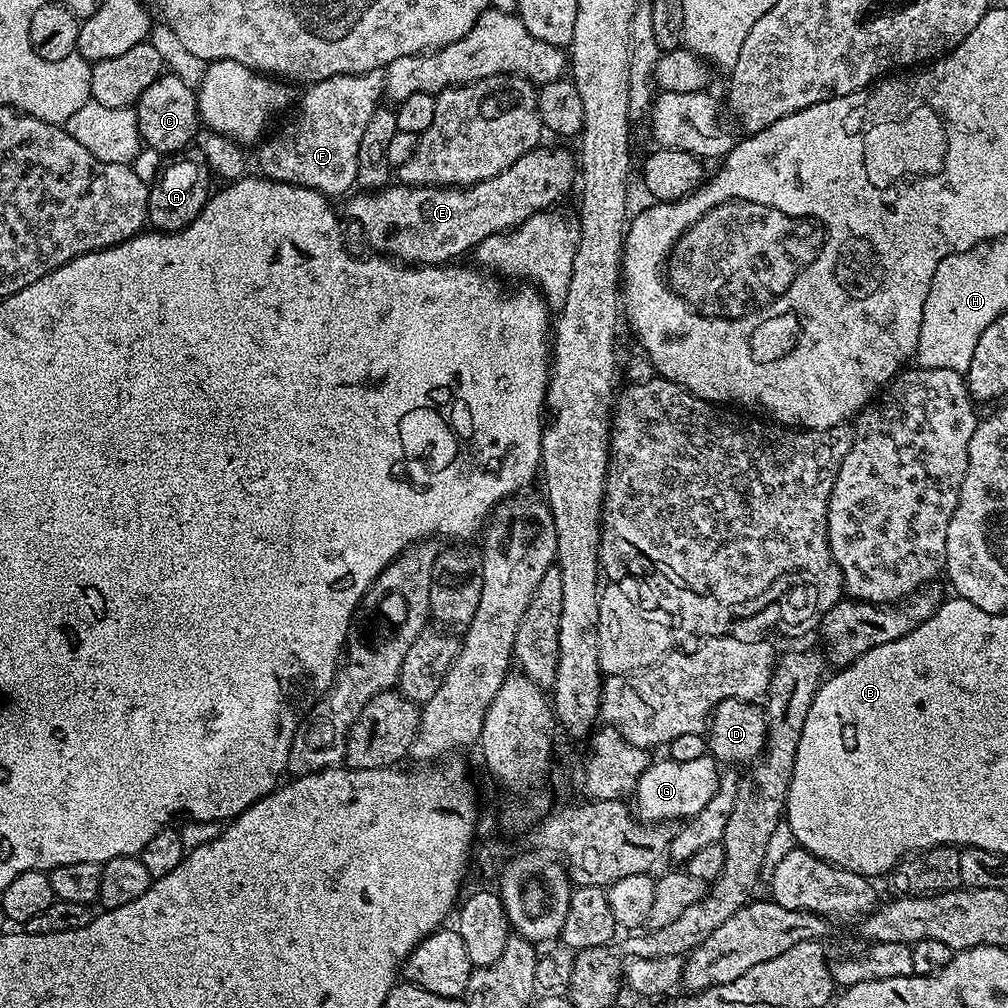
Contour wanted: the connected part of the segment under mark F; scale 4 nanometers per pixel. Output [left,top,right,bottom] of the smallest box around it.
[256,70,383,198]

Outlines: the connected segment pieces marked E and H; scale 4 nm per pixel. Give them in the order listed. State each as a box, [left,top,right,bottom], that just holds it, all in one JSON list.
[[343,146,578,266],[915,239,1006,374]]

